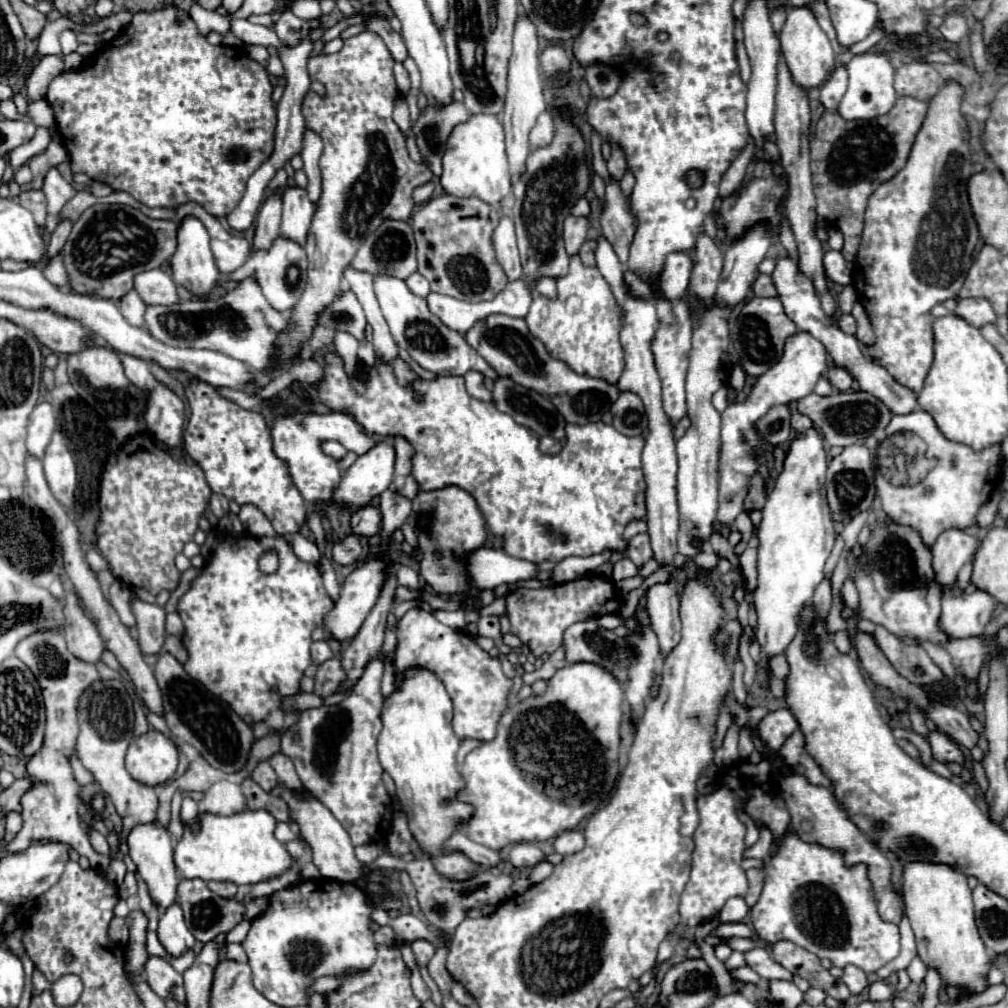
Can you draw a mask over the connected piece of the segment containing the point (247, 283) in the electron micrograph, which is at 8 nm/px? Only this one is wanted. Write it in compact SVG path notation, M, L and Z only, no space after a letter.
M254 276L244 278L242 282L238 282L238 286L234 290L230 290L224 298L216 298L212 302L196 302L196 300L188 300L188 302L180 302L180 306L148 306L152 308L152 322L148 324L148 330L152 334L156 334L162 342L168 342L170 346L184 346L184 348L208 348L208 350L216 350L222 354L228 354L240 362L246 362L252 370L268 370L274 362L274 340L276 334L280 330L284 330L284 322L288 322L288 314L280 314L276 310L272 310L272 306L268 304L268 300L264 298L258 282Z

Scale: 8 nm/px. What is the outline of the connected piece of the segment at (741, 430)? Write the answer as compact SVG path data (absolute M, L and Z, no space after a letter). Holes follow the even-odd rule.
M796 332L788 338L784 356L776 366L756 378L748 398L744 402L730 402L728 408L722 412L722 444L720 444L720 458L718 458L718 472L720 472L720 486L718 486L718 514L716 514L716 528L720 534L728 536L732 530L738 514L744 512L744 498L748 494L748 486L752 476L762 466L760 458L768 454L768 442L758 432L758 420L768 414L770 408L778 404L796 402L802 394L810 394L820 378L826 372L826 348L820 340L812 338L808 332ZM758 448L760 456L754 454Z

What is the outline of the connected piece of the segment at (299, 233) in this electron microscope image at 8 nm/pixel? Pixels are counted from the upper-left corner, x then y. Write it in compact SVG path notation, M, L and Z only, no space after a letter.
M286 188L284 190L284 212L282 212L282 226L280 236L288 238L300 246L306 244L306 234L312 224L314 206L306 196L304 188Z

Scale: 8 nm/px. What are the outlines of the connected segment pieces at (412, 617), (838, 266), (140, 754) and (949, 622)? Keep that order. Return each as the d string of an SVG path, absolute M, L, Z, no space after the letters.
M422 608L408 610L396 626L398 648L396 648L396 668L402 674L408 666L424 666L440 674L446 690L454 702L454 732L460 740L472 738L480 742L490 742L496 736L498 722L508 710L508 694L512 690L512 680L502 672L500 658L492 658L482 650L466 632L454 630L440 624L432 612Z
M828 250L824 254L824 270L826 270L826 276L840 286L848 286L852 282L852 272L846 268L846 260L842 252Z
M150 728L146 734L138 736L132 742L126 766L134 778L140 778L140 782L156 786L170 780L176 774L178 752L178 744L172 738Z
M974 590L972 594L944 594L940 626L948 630L952 638L966 638L982 634L986 624L992 620L998 602L984 590Z

